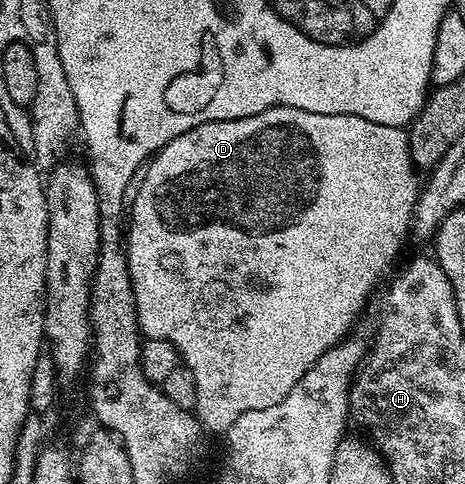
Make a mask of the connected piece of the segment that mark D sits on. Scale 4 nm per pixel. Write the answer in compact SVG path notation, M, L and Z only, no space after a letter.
M269 108L248 118L213 120L196 126L180 134L180 138L172 138L172 142L161 148L149 163L136 202L128 209L128 239L125 241L138 326L143 337L172 342L181 363L192 370L192 378L196 378L198 397L192 411L198 417L198 423L207 433L225 434L240 414L276 406L276 402L284 399L292 386L304 378L306 371L345 337L342 335L361 314L370 291L371 296L375 291L378 275L397 258L406 240L406 232L408 236L411 231L414 204L420 191L420 176L410 156L410 137L406 128L380 126L380 122L368 122L368 118L312 114L303 108Z

